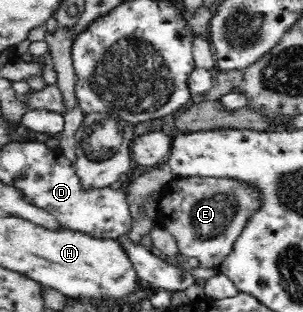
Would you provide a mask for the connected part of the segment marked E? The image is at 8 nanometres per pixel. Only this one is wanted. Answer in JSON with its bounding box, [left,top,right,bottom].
[154,177,266,268]

